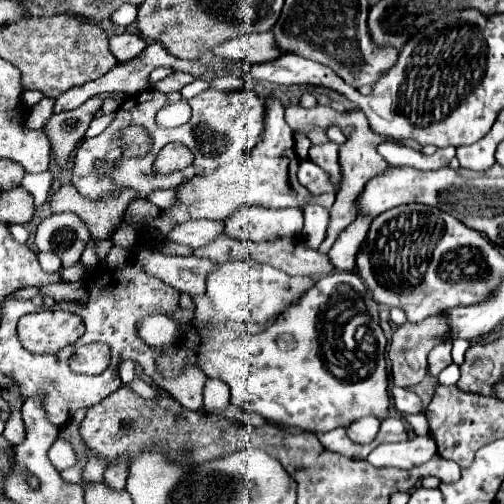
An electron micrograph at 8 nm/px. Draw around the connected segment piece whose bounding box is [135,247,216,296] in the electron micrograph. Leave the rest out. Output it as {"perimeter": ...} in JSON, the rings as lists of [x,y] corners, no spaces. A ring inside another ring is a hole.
{"perimeter":[[[143,247],[136,254],[136,264],[142,266],[142,270],[146,270],[146,274],[160,278],[162,282],[166,282],[168,286],[176,288],[178,292],[186,292],[186,294],[206,294],[206,276],[208,272],[216,266],[210,260],[198,258],[198,256],[166,256],[156,249]]]}

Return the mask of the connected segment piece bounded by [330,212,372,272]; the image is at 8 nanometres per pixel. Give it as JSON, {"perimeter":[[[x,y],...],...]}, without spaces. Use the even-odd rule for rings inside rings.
{"perimeter":[[[362,212],[358,214],[356,222],[350,224],[340,236],[338,240],[334,242],[334,246],[330,248],[332,252],[332,264],[336,266],[338,272],[346,272],[346,270],[354,270],[356,262],[356,254],[360,250],[360,244],[362,240],[366,238],[368,234],[368,228],[370,228],[370,222],[372,222],[372,216]]]}

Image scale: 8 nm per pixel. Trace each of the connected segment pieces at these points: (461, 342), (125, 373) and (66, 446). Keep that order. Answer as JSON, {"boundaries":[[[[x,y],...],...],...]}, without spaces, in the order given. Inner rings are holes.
{"boundaries":[[[[456,339],[453,341],[452,359],[455,364],[461,365],[463,363],[465,353],[469,346],[470,342],[464,339]]],[[[124,360],[124,362],[120,362],[120,366],[118,366],[118,374],[120,374],[122,382],[128,384],[128,382],[134,378],[134,362],[132,362],[132,360]]],[[[60,438],[50,446],[48,458],[50,458],[50,462],[54,464],[54,468],[58,472],[62,472],[62,470],[72,468],[72,466],[78,464],[78,454],[76,454],[74,446],[68,440],[60,440]]]]}

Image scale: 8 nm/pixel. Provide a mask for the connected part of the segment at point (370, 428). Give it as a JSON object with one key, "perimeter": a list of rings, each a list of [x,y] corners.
{"perimeter":[[[366,416],[348,428],[348,438],[354,440],[356,444],[366,444],[376,436],[378,428],[380,428],[380,422],[372,416]]]}

